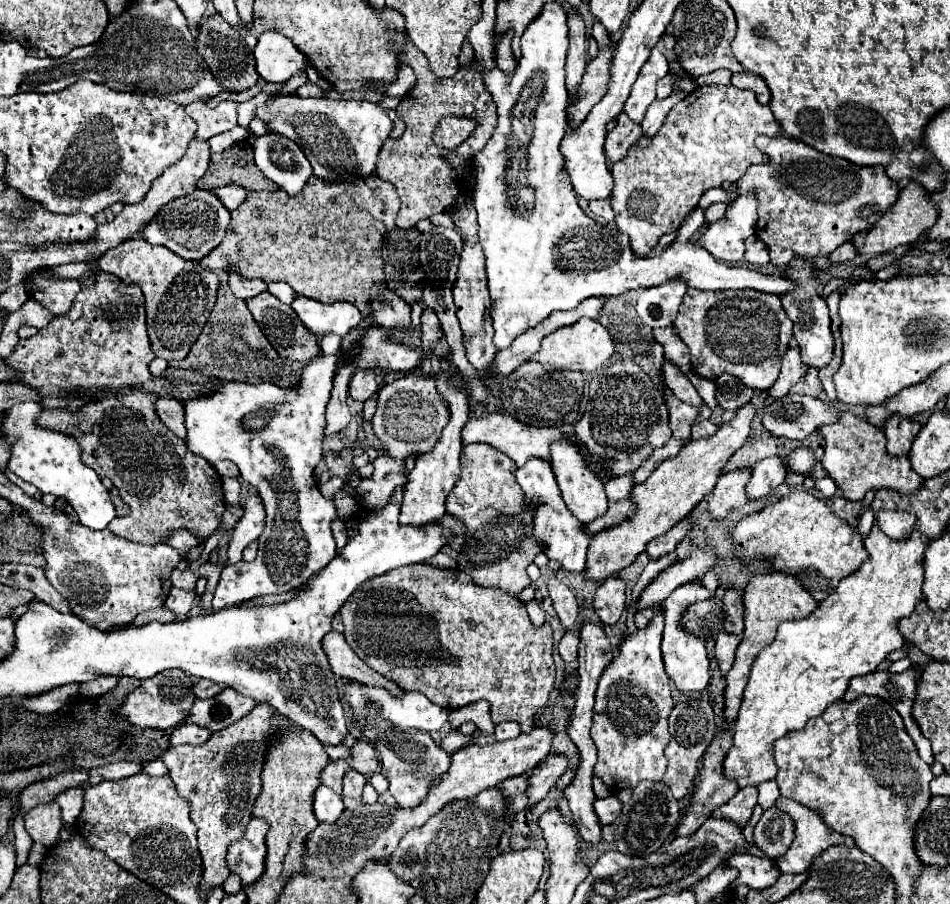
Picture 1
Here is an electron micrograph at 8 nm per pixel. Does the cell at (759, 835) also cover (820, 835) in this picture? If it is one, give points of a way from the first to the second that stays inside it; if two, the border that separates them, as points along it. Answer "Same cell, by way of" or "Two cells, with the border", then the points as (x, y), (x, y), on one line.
Two cells, with the border (775, 806), (781, 811), (788, 813), (795, 822), (795, 840), (791, 843), (785, 856), (775, 860)

